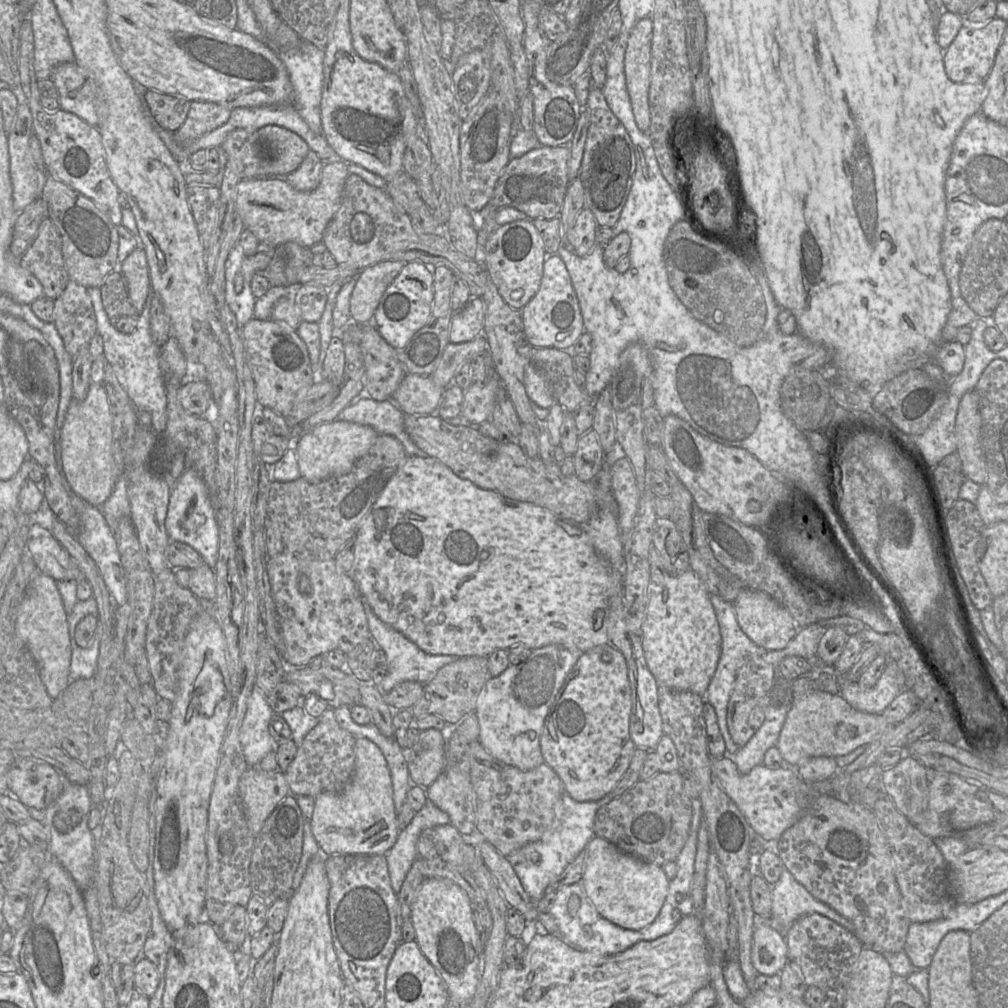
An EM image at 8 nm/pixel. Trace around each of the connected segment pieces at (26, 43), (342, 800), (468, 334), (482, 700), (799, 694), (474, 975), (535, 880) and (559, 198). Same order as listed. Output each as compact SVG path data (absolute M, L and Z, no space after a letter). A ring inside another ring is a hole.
M30 13L22 22L18 49L20 85L31 115L33 134L40 142L47 173L92 200L115 225L122 225L122 208L118 203L120 193L107 168L101 134L76 114L62 109L45 110L39 99L37 78L33 67L34 37Z
M355 740L352 777L340 792L323 792L315 798L311 830L321 852L330 855L384 854L395 843L400 829L393 802L393 787L386 759L371 740Z
M472 297L466 306L452 316L449 341L463 343L484 334L486 308L481 297Z
M551 644L531 650L526 660L510 665L482 688L476 704L479 741L495 759L522 771L542 765L540 737L555 696L582 652Z
M801 676L791 684L792 706L775 747L783 759L798 765L812 757L838 757L861 745L868 745L895 724L889 724L882 714L870 714L852 708L840 694L831 694L815 686L811 676Z
M426 878L411 906L410 917L420 950L441 975L449 996L471 1003L481 977L481 938L473 922L473 908L465 891L443 878Z
M566 792L556 806L556 815L552 826L542 838L517 849L506 856L518 876L525 892L537 902L543 898L545 889L563 872L583 850L585 850L595 836L594 821L597 811L612 801L612 794L593 802L578 802Z
M560 145L539 146L520 157L511 158L496 182L488 206L495 209L513 207L532 219L558 217L569 183L569 156L569 146Z

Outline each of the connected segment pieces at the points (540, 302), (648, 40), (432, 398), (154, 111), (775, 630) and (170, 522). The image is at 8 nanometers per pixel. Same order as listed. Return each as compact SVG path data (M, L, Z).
M557 254L544 260L541 284L536 295L521 310L524 334L532 347L566 350L573 347L585 327L570 275Z
M641 19L631 31L625 52L626 86L637 127L647 132L650 126L649 88L651 74L653 22Z
M406 374L390 400L404 414L429 415L438 407L442 394L431 375Z
M145 90L143 100L154 122L169 132L175 132L183 125L191 103L182 97L155 90Z
M745 588L738 594L733 606L741 630L754 644L766 650L785 648L797 633L789 611L764 592Z
M186 467L174 482L165 518L165 528L170 540L185 543L194 548L213 570L218 560L219 527L212 506L209 490L200 474Z

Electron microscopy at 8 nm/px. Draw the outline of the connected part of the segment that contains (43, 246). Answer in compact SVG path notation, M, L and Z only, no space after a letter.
M45 218L38 232L20 257L20 264L41 283L44 296L55 300L70 280L62 254L61 237L50 218Z

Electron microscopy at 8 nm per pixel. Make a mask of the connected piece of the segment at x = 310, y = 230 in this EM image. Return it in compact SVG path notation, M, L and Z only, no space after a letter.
M344 162L326 164L318 187L310 192L294 189L285 176L240 179L236 186L235 210L244 228L250 230L259 242L272 246L295 242L310 248L322 241L328 224L339 210L348 175Z

